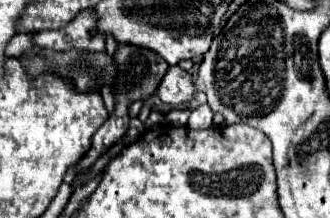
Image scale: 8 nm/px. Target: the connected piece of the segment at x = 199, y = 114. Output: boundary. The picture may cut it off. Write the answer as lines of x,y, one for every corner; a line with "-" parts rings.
201,104
195,110
191,110
187,128
193,128
193,130
197,130
197,128
209,128
211,124
213,124
213,110
209,110
207,104

